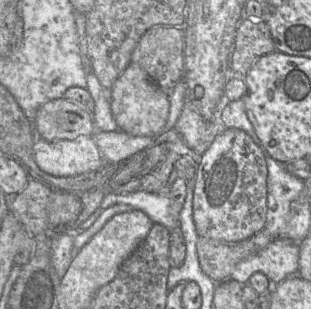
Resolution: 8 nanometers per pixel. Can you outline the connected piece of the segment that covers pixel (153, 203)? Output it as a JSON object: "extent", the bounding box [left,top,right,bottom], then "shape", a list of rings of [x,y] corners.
{"extent":[100,190,179,231],"shape":[[[138,190],[129,194],[108,192],[100,205],[104,210],[114,204],[127,204],[144,212],[155,224],[161,224],[169,231],[179,226],[178,216],[173,213],[168,194],[150,193]]]}

